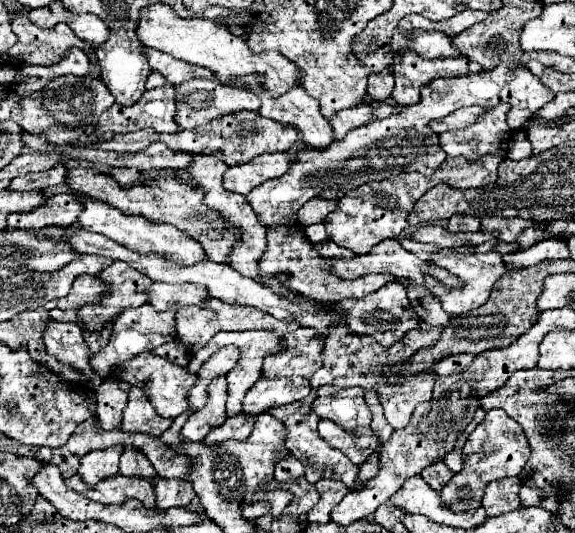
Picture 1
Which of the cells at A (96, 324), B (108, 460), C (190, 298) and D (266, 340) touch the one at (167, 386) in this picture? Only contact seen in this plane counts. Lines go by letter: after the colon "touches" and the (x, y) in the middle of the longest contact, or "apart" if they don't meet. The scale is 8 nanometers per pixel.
A: apart
B: apart
C: apart
D: touches (190, 372)

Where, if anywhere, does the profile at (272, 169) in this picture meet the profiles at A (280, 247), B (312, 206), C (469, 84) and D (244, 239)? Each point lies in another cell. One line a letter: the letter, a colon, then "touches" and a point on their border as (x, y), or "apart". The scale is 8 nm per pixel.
A: apart
B: apart
C: touches (273, 177)
D: touches (226, 188)

